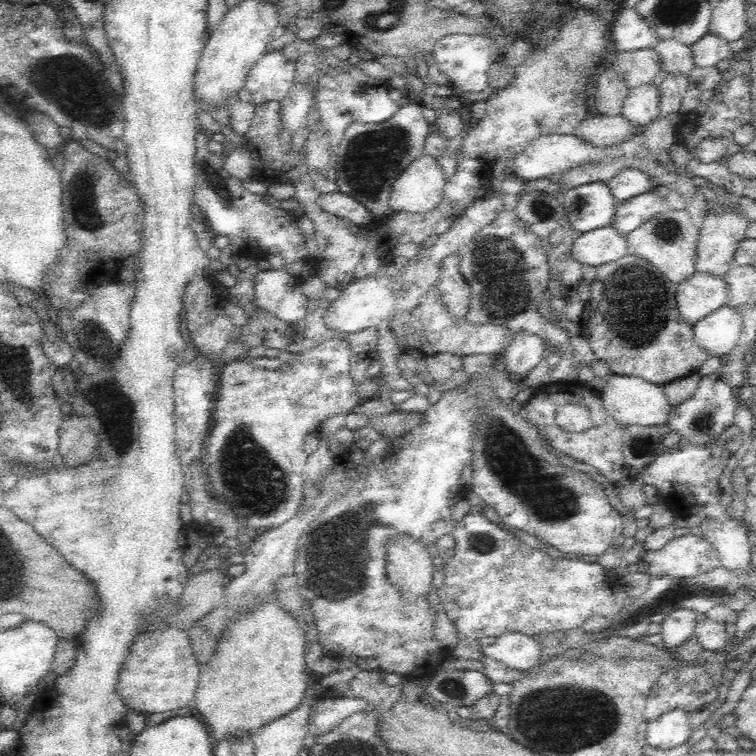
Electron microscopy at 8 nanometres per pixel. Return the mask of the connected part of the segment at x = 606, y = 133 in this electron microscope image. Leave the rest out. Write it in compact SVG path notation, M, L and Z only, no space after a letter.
M596 113L596 116L582 120L576 126L574 135L593 146L607 148L631 140L634 127L621 114L610 116Z

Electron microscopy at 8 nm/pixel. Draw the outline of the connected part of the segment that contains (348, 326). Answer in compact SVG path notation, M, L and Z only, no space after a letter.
M385 273L366 276L366 278L354 278L324 312L324 321L328 327L337 330L341 335L349 335L371 326L377 327L384 320L389 321L396 306L397 299L388 287Z

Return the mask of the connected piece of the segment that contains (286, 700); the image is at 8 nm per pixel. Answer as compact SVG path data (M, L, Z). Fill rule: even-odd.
M270 599L240 615L240 620L236 620L224 632L224 636L217 640L212 660L202 666L196 690L196 708L204 716L206 724L210 727L210 734L216 738L216 742L226 737L252 734L261 726L278 720L300 706L310 684L304 658L304 644L308 642L304 631L301 622L290 616L275 599Z

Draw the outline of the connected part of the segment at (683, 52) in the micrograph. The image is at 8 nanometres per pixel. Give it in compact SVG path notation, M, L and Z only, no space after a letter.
M660 40L654 46L654 51L660 57L661 69L668 74L688 77L695 67L690 46L678 40Z

